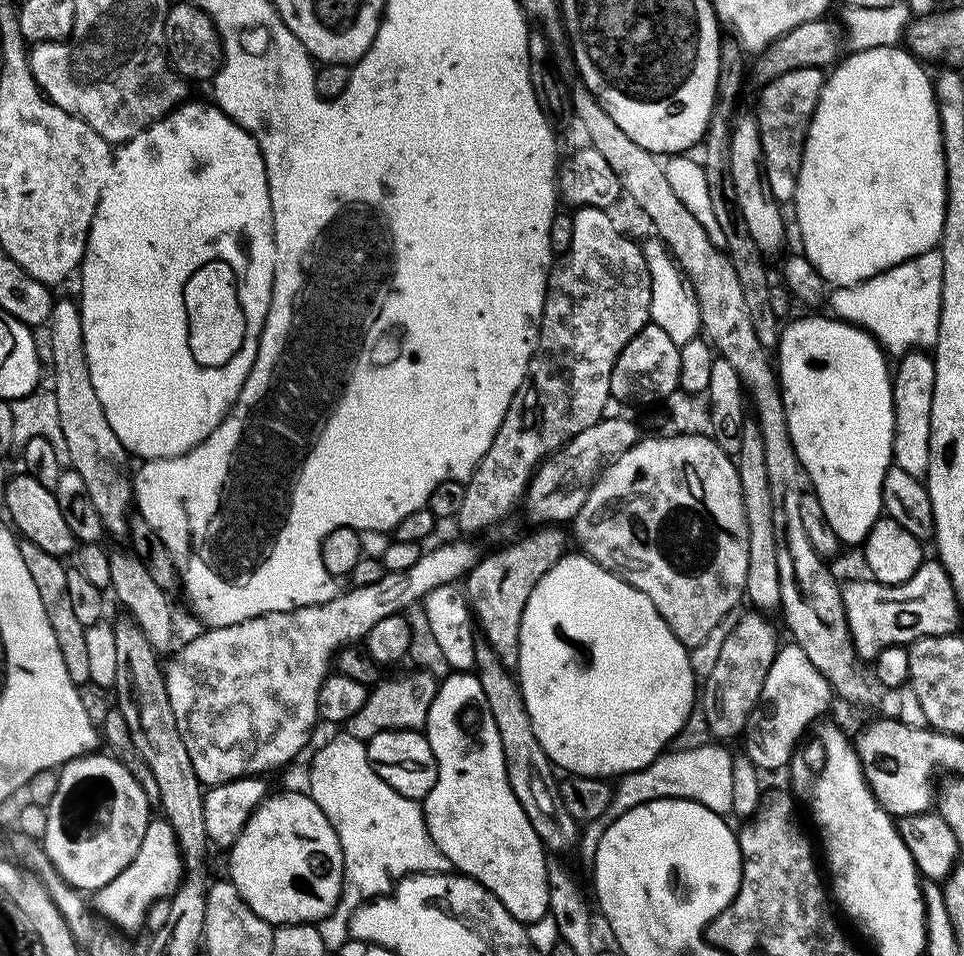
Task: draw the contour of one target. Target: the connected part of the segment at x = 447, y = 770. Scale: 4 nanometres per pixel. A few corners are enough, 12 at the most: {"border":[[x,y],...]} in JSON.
{"border":[[479,675],[439,681],[422,801],[455,871],[527,926],[544,844],[514,798]]}

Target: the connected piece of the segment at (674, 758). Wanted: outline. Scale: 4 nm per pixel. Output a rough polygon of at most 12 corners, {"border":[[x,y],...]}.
{"border":[[723,743],[665,750],[615,781],[607,815],[651,800],[731,813]]}

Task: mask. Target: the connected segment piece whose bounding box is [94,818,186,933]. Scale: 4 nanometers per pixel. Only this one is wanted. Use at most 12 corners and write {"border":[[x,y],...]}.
{"border":[[149,819],[142,846],[95,892],[121,933],[143,929],[186,865],[172,825]]}

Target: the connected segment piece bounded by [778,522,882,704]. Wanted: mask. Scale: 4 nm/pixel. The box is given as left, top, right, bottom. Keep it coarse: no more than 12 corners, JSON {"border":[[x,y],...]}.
{"border":[[799,522],[778,528],[779,609],[848,704],[882,692],[841,581]]}

